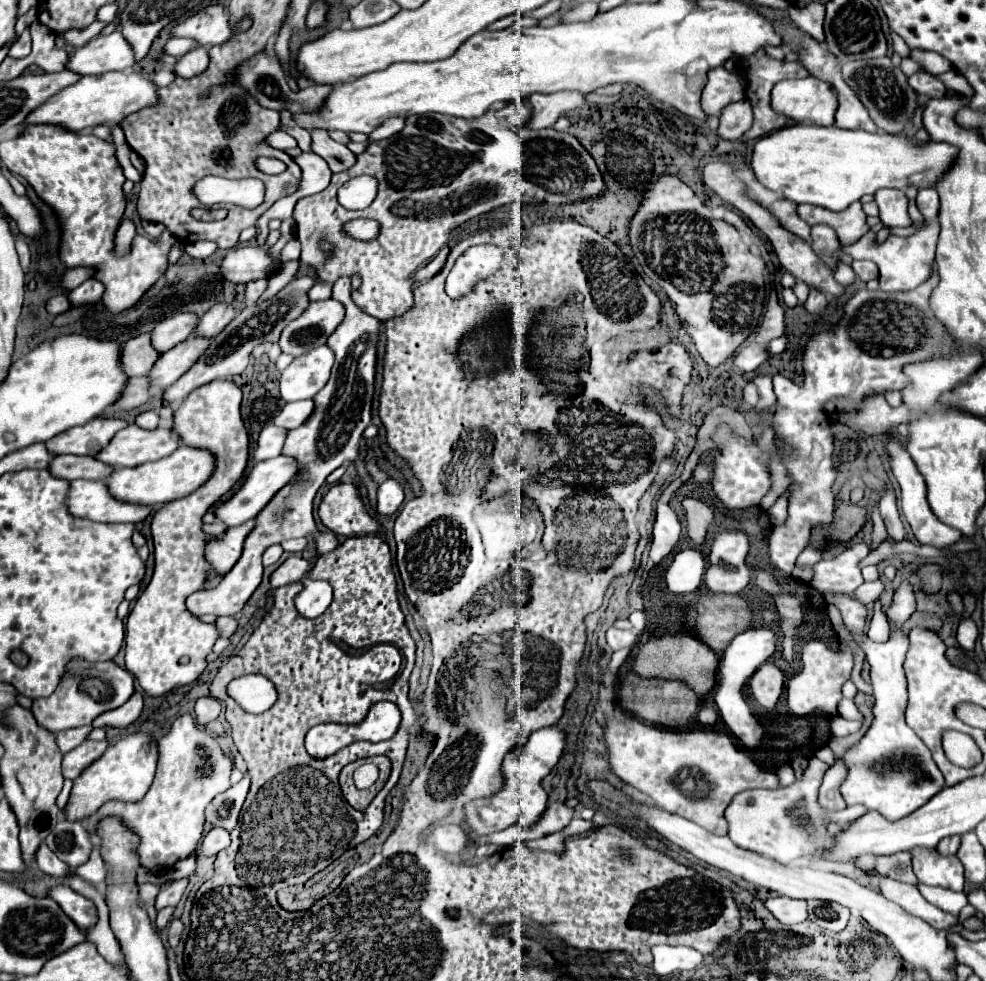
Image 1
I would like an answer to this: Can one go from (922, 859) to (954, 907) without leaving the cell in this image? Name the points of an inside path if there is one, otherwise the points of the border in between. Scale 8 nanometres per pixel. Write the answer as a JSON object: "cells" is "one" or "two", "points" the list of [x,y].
{"cells":"two","points":[[919,883],[924,884],[926,886],[947,888],[953,890],[954,892],[962,891]]}

